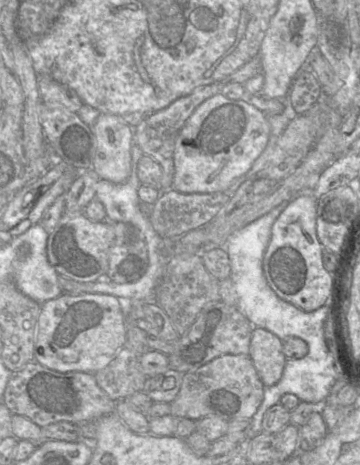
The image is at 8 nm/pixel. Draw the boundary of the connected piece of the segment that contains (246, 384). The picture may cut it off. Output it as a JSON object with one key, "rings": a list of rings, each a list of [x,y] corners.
{"rings":[[[248,354],[222,355],[183,375],[181,388],[170,403],[170,415],[194,421],[206,416],[219,416],[228,422],[250,420],[263,401],[264,388]]]}

